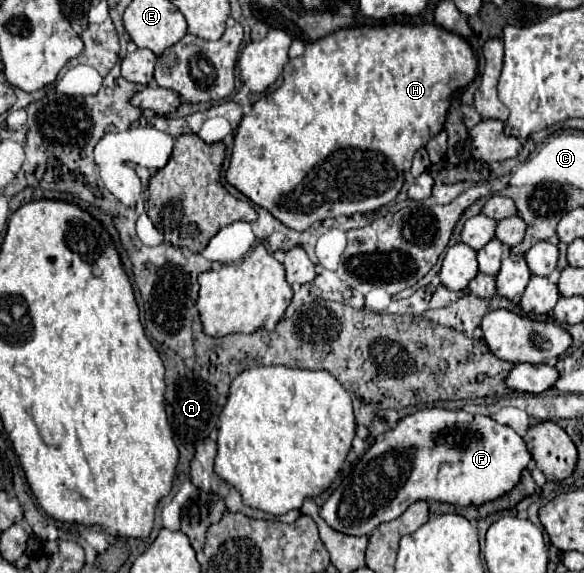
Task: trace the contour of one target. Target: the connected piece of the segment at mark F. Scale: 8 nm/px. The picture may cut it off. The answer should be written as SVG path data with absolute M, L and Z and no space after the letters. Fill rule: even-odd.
M429 407L429 409L421 409L413 415L407 415L405 419L401 419L397 423L395 429L389 429L385 435L383 435L383 441L375 441L371 445L371 449L361 457L361 461L355 463L353 471L351 471L351 477L345 479L333 493L331 497L323 503L321 507L321 517L335 529L335 531L341 531L341 533L347 533L347 535L371 535L371 531L379 525L379 523L385 523L385 521L393 521L397 519L399 515L405 513L405 509L415 503L415 501L441 501L441 503L451 503L451 505L485 505L497 497L503 497L505 493L509 493L509 489L513 489L513 485L517 485L519 477L521 477L521 471L529 465L531 461L531 453L527 451L525 447L525 441L519 437L519 433L507 425L501 425L497 421L493 421L491 417L487 415L471 415L463 409L457 409L457 411L449 411L449 409L439 409L439 407Z

